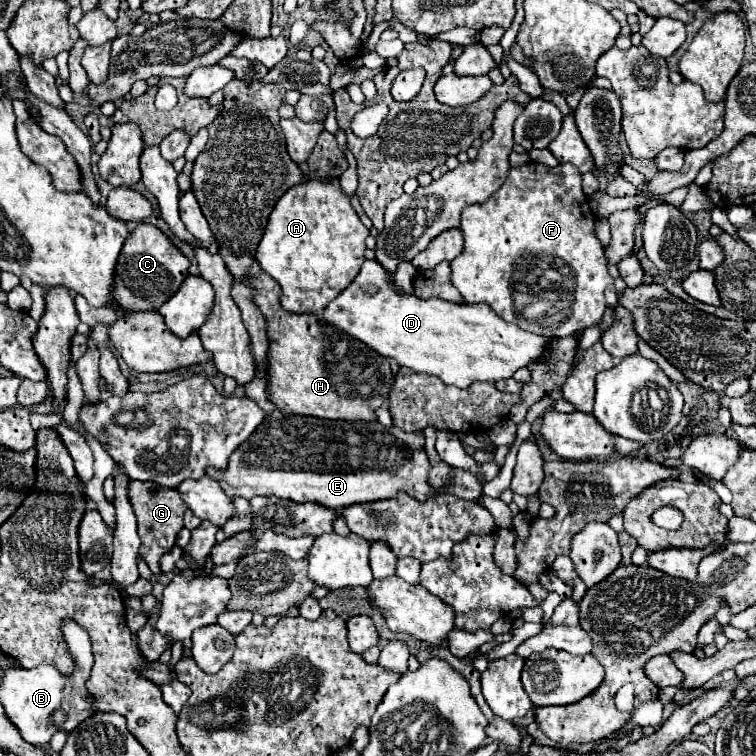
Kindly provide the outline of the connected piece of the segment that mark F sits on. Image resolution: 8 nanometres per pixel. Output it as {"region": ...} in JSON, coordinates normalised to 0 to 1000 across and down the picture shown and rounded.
{"region":[[[700,213],[694,218],[676,221],[673,234],[665,242],[665,247],[657,255],[652,255],[642,269],[628,269],[628,271],[612,276],[610,306],[612,306],[612,313],[615,313],[615,327],[612,327],[612,335],[604,343],[597,345],[597,374],[607,382],[607,388],[612,390],[612,396],[618,401],[644,401],[663,422],[681,427],[689,435],[705,438],[705,440],[718,443],[718,446],[750,446],[750,443],[758,443],[758,440],[769,440],[779,430],[795,425],[798,411],[803,406],[798,385],[806,374],[811,374],[811,369],[803,358],[803,343],[798,340],[798,324],[787,311],[787,284],[779,274],[779,266],[776,266],[776,258],[771,255],[769,242],[771,242],[771,234],[769,234],[763,221],[755,221],[755,216],[724,221],[718,216]]]}

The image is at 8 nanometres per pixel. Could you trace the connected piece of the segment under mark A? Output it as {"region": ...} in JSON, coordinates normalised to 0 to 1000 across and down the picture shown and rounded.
{"region":[[[417,237],[390,245],[377,253],[356,284],[351,311],[340,327],[340,348],[351,361],[356,361],[374,382],[372,403],[388,414],[414,414],[425,417],[438,396],[443,396],[475,361],[483,345],[483,316],[488,303],[478,295],[462,261],[454,255],[448,237]]]}

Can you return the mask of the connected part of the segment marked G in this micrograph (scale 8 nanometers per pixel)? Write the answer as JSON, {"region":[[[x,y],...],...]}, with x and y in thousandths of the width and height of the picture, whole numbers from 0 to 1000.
{"region":[[[173,636],[171,660],[181,681],[181,697],[184,697],[184,710],[187,710],[184,734],[197,745],[200,755],[208,761],[213,758],[213,747],[210,747],[213,737],[221,729],[226,729],[234,713],[234,705],[242,700],[242,681],[247,676],[247,668],[237,660],[237,652],[231,647],[221,647],[200,636]]]}

